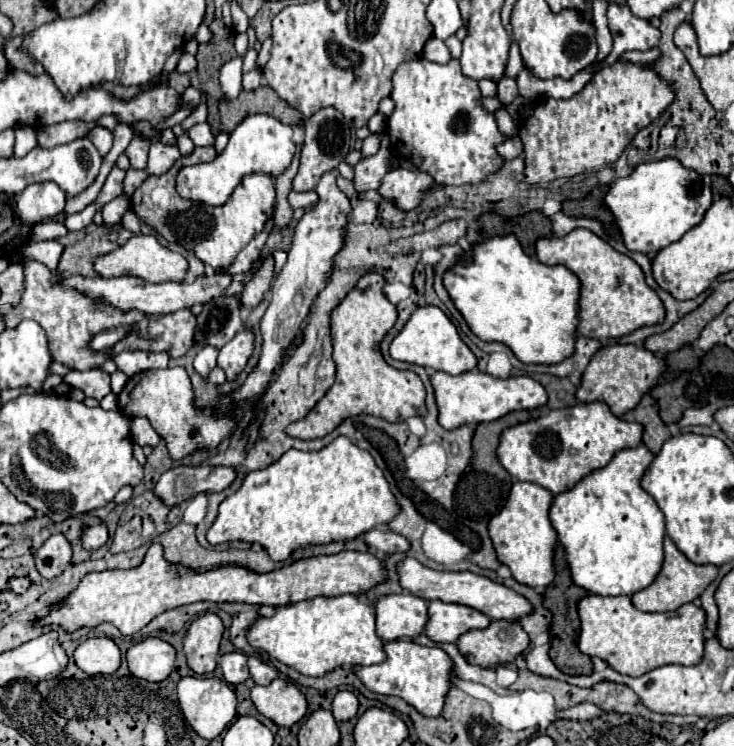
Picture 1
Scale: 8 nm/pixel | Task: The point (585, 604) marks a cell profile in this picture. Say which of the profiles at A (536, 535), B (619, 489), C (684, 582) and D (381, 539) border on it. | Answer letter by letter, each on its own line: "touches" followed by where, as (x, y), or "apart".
A: apart
B: touches (609, 596)
C: touches (656, 612)
D: apart

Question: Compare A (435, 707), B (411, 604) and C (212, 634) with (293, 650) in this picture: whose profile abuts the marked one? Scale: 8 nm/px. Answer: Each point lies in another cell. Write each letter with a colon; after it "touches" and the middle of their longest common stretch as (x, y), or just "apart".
A: touches (376, 663)
B: touches (375, 626)
C: apart

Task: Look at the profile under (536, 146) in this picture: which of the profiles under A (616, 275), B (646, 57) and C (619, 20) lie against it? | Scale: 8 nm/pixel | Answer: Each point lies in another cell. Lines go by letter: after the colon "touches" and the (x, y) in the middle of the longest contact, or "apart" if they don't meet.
A: apart
B: touches (632, 62)
C: touches (609, 64)

